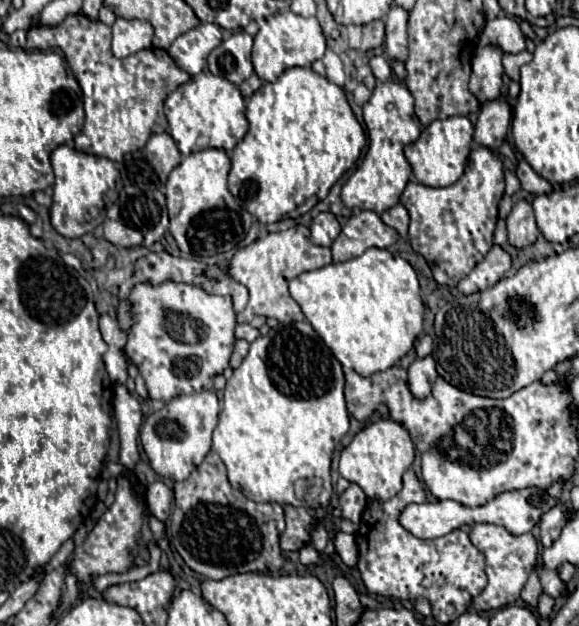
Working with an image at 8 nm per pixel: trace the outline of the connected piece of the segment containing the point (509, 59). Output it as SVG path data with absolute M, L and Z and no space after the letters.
M523 50L519 54L505 54L503 56L503 68L505 68L505 74L511 78L511 80L519 80L519 68L523 64L529 64L531 62L531 52Z

